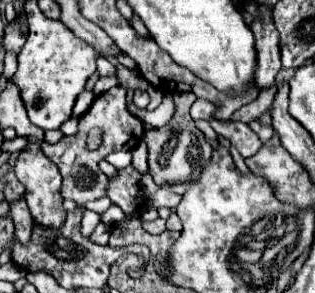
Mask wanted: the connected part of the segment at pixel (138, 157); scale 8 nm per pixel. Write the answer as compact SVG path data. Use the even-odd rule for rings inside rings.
M143 142L137 144L137 148L133 150L133 164L135 168L139 168L139 172L147 172L147 146Z

